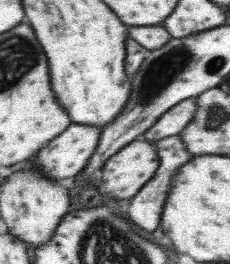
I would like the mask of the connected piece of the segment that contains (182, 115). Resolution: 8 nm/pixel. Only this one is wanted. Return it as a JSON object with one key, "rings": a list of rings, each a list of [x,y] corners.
{"rings":[[[189,97],[187,101],[173,105],[167,113],[163,113],[163,117],[159,117],[159,121],[155,121],[151,129],[143,133],[141,139],[157,143],[163,137],[179,135],[189,125],[189,121],[195,119],[195,111],[197,111],[197,97]]]}

